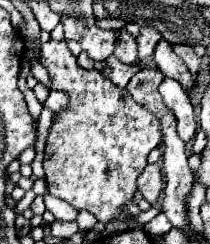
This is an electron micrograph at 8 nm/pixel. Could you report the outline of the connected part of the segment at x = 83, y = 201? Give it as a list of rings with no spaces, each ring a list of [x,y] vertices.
[[[50,39],[50,41],[42,43],[42,65],[48,69],[48,73],[50,73],[50,77],[52,77],[54,89],[66,91],[66,93],[70,95],[70,105],[68,105],[68,109],[54,117],[54,125],[50,127],[50,135],[48,135],[48,143],[46,143],[46,151],[44,151],[44,171],[46,171],[48,193],[54,195],[54,197],[58,197],[58,199],[62,199],[62,201],[66,201],[66,203],[70,203],[76,211],[82,211],[82,209],[90,211],[90,213],[92,213],[98,221],[102,221],[102,223],[108,223],[108,221],[112,221],[114,217],[124,217],[126,213],[122,213],[122,205],[126,205],[126,203],[134,197],[134,193],[136,193],[136,179],[138,179],[138,175],[144,171],[144,167],[148,165],[148,153],[162,141],[160,121],[158,121],[152,113],[148,113],[142,105],[138,105],[126,89],[116,87],[116,85],[114,85],[110,79],[106,79],[100,71],[98,71],[98,73],[90,73],[90,71],[80,69],[78,63],[76,63],[76,57],[74,57],[74,55],[70,53],[70,49],[66,47],[66,41],[54,41],[54,39]]]

